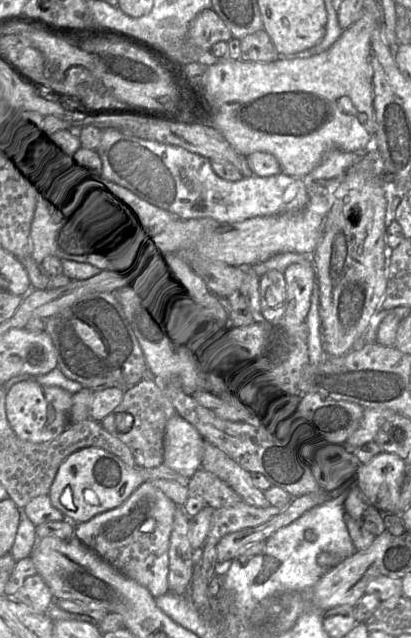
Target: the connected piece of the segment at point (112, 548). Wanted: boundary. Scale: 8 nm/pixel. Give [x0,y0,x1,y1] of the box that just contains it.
[75,482,176,598]

